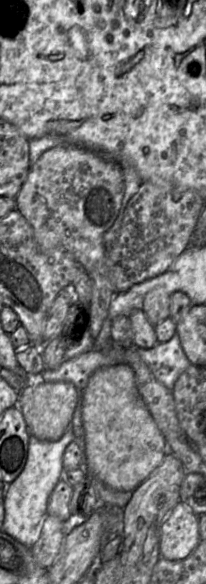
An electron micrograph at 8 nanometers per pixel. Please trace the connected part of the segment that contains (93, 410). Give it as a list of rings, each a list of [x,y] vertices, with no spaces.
[[[127,364],[97,369],[80,392],[80,403],[85,433],[83,467],[87,476],[99,479],[111,489],[133,492],[162,463],[168,453],[166,439],[138,392],[133,369]]]

